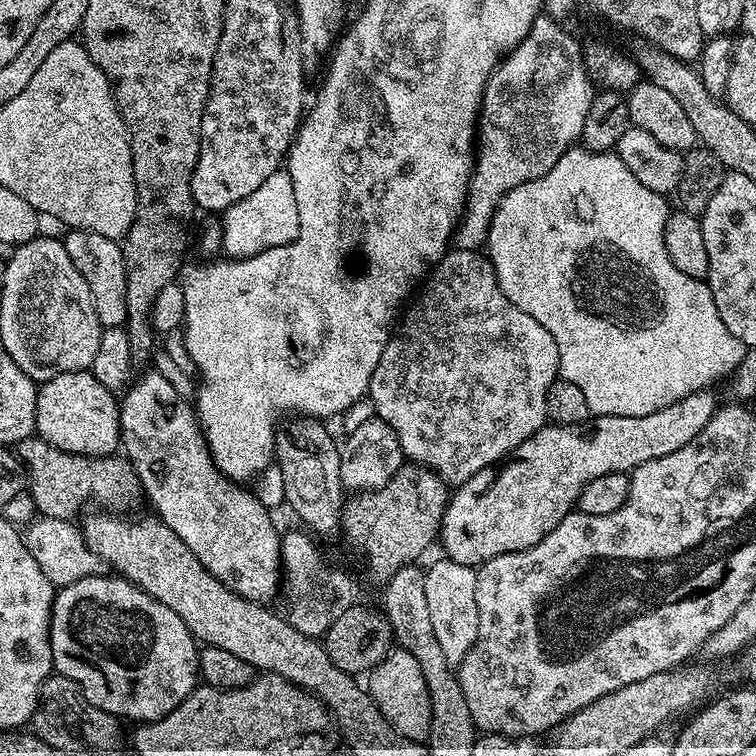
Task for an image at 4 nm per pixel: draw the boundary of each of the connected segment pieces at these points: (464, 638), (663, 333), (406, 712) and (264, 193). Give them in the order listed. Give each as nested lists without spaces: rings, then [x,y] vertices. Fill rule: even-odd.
[[[447,558],[439,559],[427,565],[424,573],[426,603],[434,625],[434,634],[438,637],[442,651],[446,653],[446,662],[458,666],[478,638],[478,600],[474,598],[476,568]]]
[[[573,146],[551,170],[542,178],[534,178],[522,186],[514,186],[500,200],[492,214],[488,227],[486,255],[494,266],[494,274],[498,278],[498,286],[518,310],[530,314],[537,322],[542,322],[550,334],[554,334],[554,342],[558,342],[558,358],[560,359],[559,375],[565,380],[574,382],[578,390],[586,397],[586,406],[590,406],[592,416],[621,416],[622,418],[638,418],[642,414],[654,414],[654,410],[662,410],[662,406],[670,406],[691,392],[702,392],[713,387],[712,383],[722,376],[735,373],[736,368],[744,360],[745,346],[726,330],[726,322],[718,315],[718,306],[714,306],[714,294],[710,294],[707,283],[698,278],[690,278],[690,274],[682,274],[674,262],[670,262],[670,254],[666,254],[666,224],[670,215],[669,201],[654,190],[646,190],[634,174],[617,156],[615,151],[592,152],[583,146]]]
[[[403,650],[389,652],[388,657],[377,668],[372,669],[367,680],[366,691],[386,722],[390,722],[390,726],[394,726],[398,734],[406,734],[406,738],[427,741],[430,734],[430,694],[426,690],[426,678],[422,678],[422,669],[414,654]]]
[[[286,170],[270,174],[254,194],[234,202],[222,213],[219,221],[222,230],[221,249],[233,260],[245,260],[254,254],[268,252],[274,246],[286,246],[298,238],[298,201],[294,198],[294,182]]]

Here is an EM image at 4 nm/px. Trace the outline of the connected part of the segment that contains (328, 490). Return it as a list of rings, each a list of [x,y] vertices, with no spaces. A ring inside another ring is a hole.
[[[296,418],[293,420],[296,421],[289,426],[288,433],[285,436],[283,433],[276,442],[275,459],[282,470],[285,482],[282,495],[284,495],[285,502],[292,507],[293,514],[305,524],[301,524],[305,529],[311,530],[313,533],[318,532],[322,536],[328,536],[332,531],[337,531],[340,528],[340,513],[343,512],[346,503],[346,496],[340,483],[338,440],[328,433],[328,428],[324,425],[327,423],[321,422],[319,419]]]

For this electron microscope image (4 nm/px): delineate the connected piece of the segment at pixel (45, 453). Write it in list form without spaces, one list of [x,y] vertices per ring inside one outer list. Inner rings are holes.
[[[39,438],[21,440],[18,455],[26,473],[27,495],[32,495],[32,504],[40,516],[75,521],[76,511],[89,506],[113,514],[124,514],[132,510],[128,508],[142,500],[139,479],[123,455],[75,456],[66,450],[58,450]]]

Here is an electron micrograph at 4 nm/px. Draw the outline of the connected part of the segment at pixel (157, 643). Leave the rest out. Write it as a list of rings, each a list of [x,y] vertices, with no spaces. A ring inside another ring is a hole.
[[[115,574],[87,576],[63,585],[52,600],[50,618],[50,650],[52,667],[70,678],[94,706],[125,721],[160,720],[174,710],[195,688],[200,674],[198,641],[192,632],[170,610],[150,594]]]

